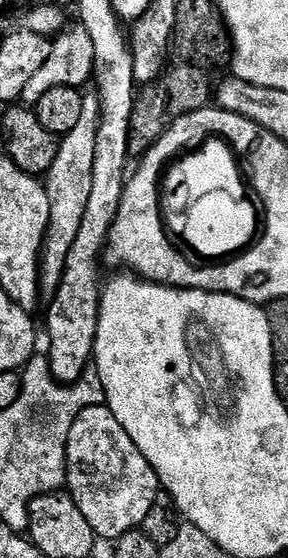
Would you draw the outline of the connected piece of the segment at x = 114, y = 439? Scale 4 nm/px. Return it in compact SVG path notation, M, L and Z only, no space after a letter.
M105 405L85 407L74 419L66 442L65 490L74 498L84 521L92 525L99 540L113 541L124 533L141 528L148 509L160 494L158 474L128 437Z

